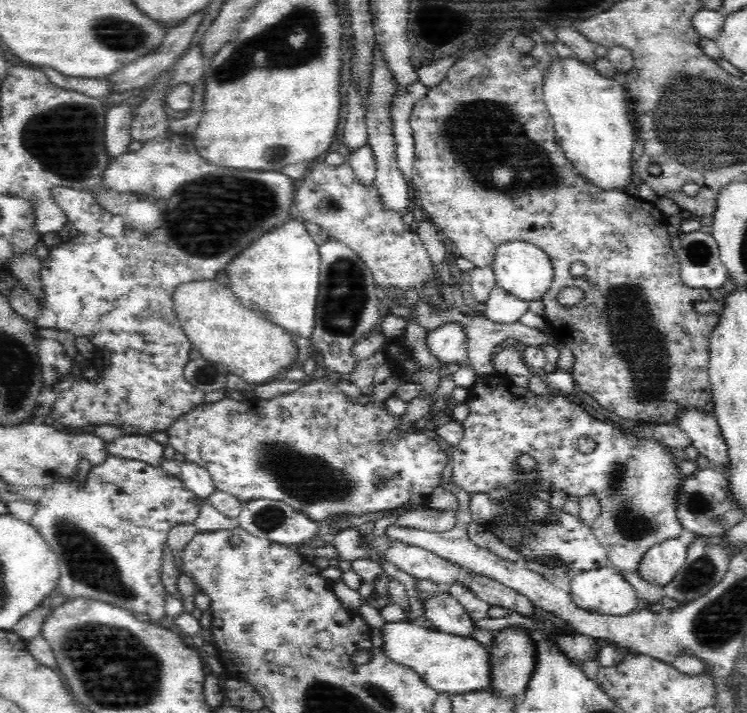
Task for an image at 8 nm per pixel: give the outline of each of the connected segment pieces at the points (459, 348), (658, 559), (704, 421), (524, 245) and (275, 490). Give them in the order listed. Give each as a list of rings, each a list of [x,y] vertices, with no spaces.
[[[444,322],[429,331],[426,344],[439,361],[459,362],[460,367],[468,367],[467,336],[459,322]]]
[[[679,539],[655,544],[641,557],[637,572],[646,582],[664,587],[675,579],[676,573],[686,564],[688,546]]]
[[[684,411],[676,426],[688,434],[700,455],[712,463],[714,471],[730,474],[731,458],[728,446],[713,413]]]
[[[514,240],[511,243],[504,243],[496,247],[495,258],[492,260],[492,270],[494,271],[495,282],[502,288],[511,292],[520,300],[528,302],[530,300],[541,300],[542,296],[548,292],[552,280],[554,280],[553,262],[541,247],[535,244]]]
[[[336,376],[330,378],[314,378],[314,382],[308,384],[306,381],[292,392],[292,394],[284,394],[273,397],[271,399],[262,399],[251,395],[248,399],[242,401],[225,397],[222,400],[212,403],[201,403],[194,407],[191,412],[185,413],[184,416],[177,418],[172,424],[170,430],[167,431],[170,436],[169,446],[182,454],[185,461],[196,463],[198,466],[205,468],[212,477],[213,487],[217,490],[228,492],[236,496],[242,503],[248,500],[277,500],[289,504],[294,510],[302,515],[306,515],[313,522],[324,522],[330,516],[338,516],[338,514],[350,514],[350,516],[361,516],[364,514],[372,514],[372,512],[380,513],[380,510],[391,510],[398,508],[404,503],[419,501],[423,502],[427,497],[433,494],[434,488],[442,482],[442,470],[449,458],[444,450],[438,446],[438,441],[434,442],[434,435],[422,434],[421,430],[414,430],[412,434],[400,438],[400,418],[388,414],[388,410],[384,408],[384,402],[370,402],[370,404],[352,404],[350,398],[342,391],[338,391],[336,382],[341,379]]]

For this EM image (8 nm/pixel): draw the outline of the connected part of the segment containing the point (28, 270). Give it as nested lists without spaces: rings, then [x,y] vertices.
[[[22,254],[10,261],[13,276],[16,276],[34,298],[46,300],[44,289],[42,289],[42,279],[40,279],[43,261],[38,259],[35,254]]]

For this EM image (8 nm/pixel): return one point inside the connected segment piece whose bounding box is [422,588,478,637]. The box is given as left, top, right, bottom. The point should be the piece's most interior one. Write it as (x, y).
(446, 613)

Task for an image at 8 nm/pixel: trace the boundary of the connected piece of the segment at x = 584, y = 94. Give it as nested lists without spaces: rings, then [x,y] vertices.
[[[573,57],[559,58],[557,61],[552,60],[551,69],[543,83],[543,96],[555,126],[555,133],[561,140],[559,145],[572,166],[596,188],[615,188],[626,194],[626,188],[633,184],[632,172],[635,169],[632,169],[632,152],[635,136],[626,112],[624,88],[613,79],[600,76],[594,66],[586,65]]]

